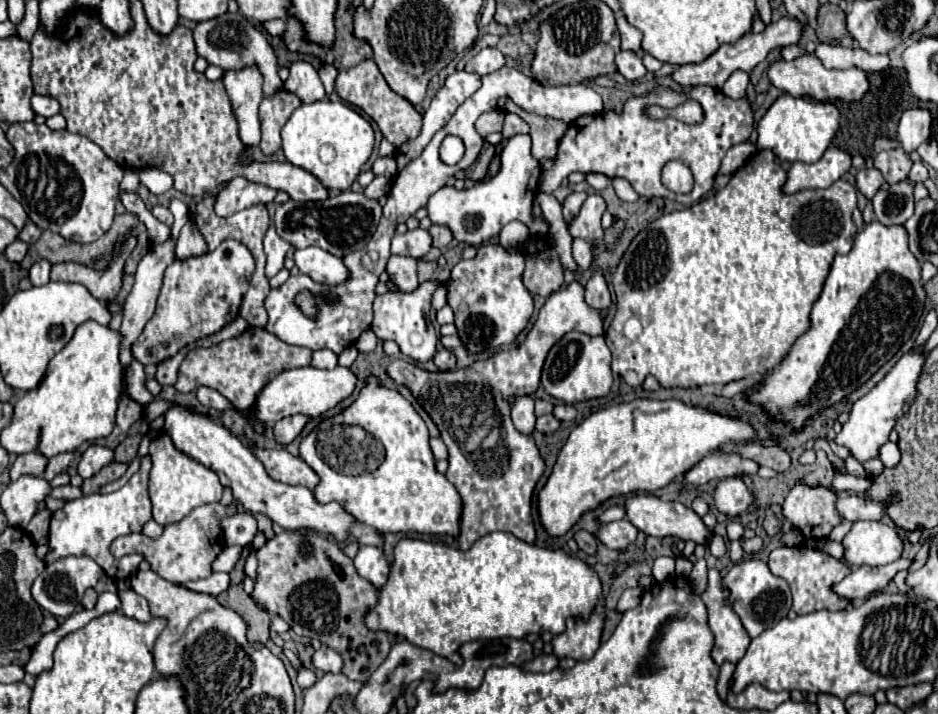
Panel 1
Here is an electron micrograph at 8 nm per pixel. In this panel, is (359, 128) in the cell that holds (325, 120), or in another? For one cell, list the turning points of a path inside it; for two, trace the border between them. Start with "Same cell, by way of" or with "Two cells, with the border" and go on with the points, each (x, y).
Same cell, by way of (345, 127), (357, 120)

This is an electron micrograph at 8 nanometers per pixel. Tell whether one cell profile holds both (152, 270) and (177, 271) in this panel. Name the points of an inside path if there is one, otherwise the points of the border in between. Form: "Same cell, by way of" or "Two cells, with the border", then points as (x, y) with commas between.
Two cells, with the border (132, 347), (144, 331), (145, 325), (152, 319), (156, 309), (157, 297), (159, 296), (161, 285), (163, 285), (164, 272), (176, 259)

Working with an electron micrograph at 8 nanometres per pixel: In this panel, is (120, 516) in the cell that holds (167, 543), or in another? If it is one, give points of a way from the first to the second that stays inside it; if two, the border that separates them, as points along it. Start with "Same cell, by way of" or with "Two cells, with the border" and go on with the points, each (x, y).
Two cells, with the border (142, 533), (118, 536), (111, 543), (110, 552), (119, 559), (122, 556), (131, 554), (142, 555), (145, 559)

